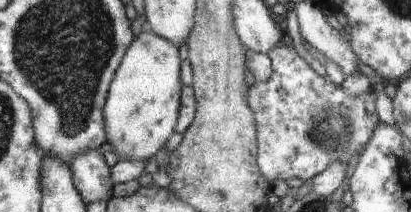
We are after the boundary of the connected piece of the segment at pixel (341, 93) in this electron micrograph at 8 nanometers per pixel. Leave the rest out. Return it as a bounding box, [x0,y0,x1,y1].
[250,40,380,182]

